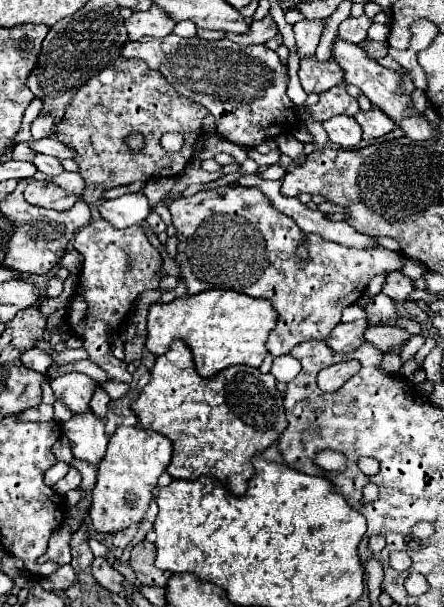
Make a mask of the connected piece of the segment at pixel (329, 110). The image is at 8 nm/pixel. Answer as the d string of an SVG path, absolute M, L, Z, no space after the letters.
M336 85L330 91L320 93L320 101L310 107L312 115L320 121L326 121L334 115L356 115L360 111L358 101L346 93L346 85Z

